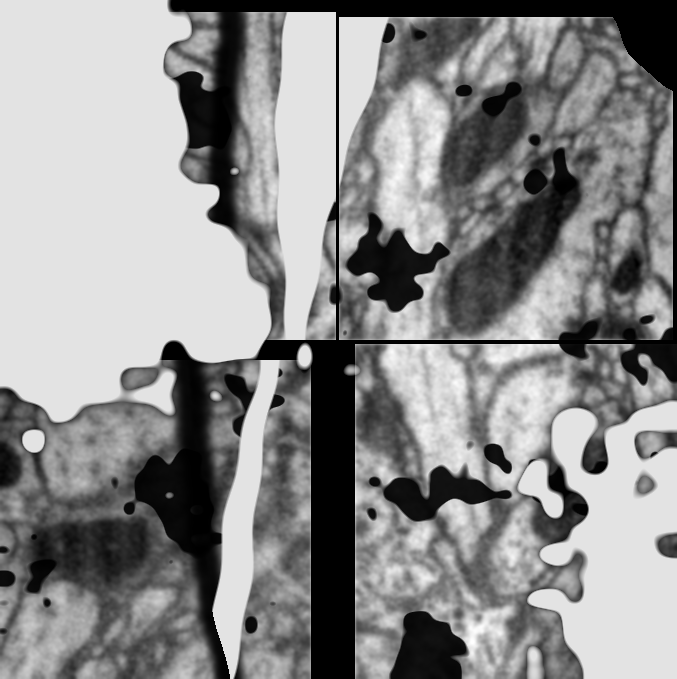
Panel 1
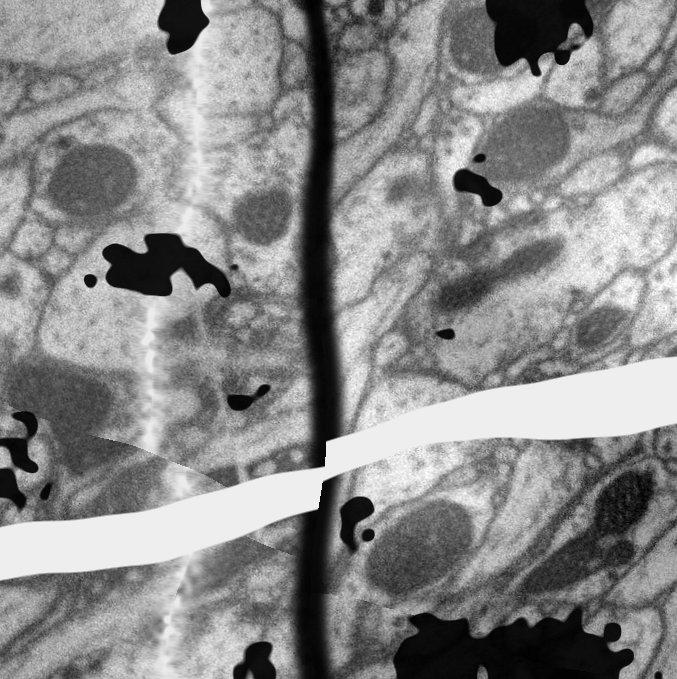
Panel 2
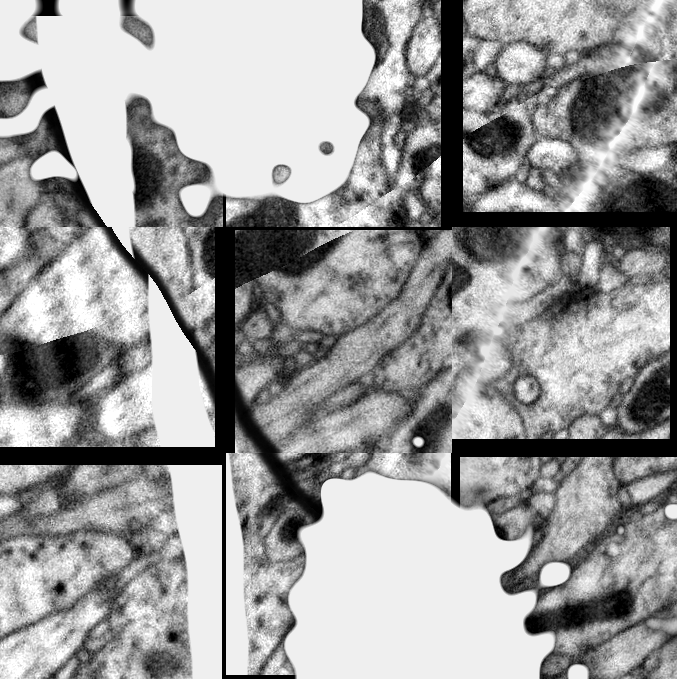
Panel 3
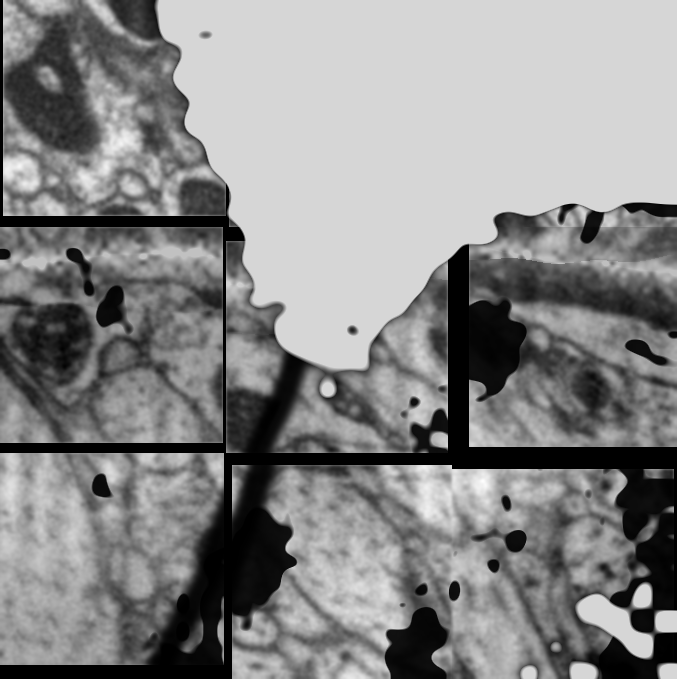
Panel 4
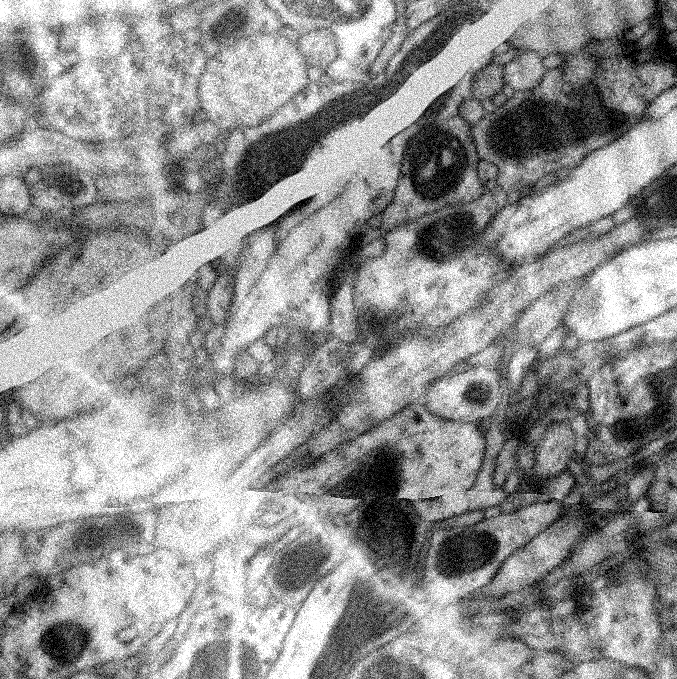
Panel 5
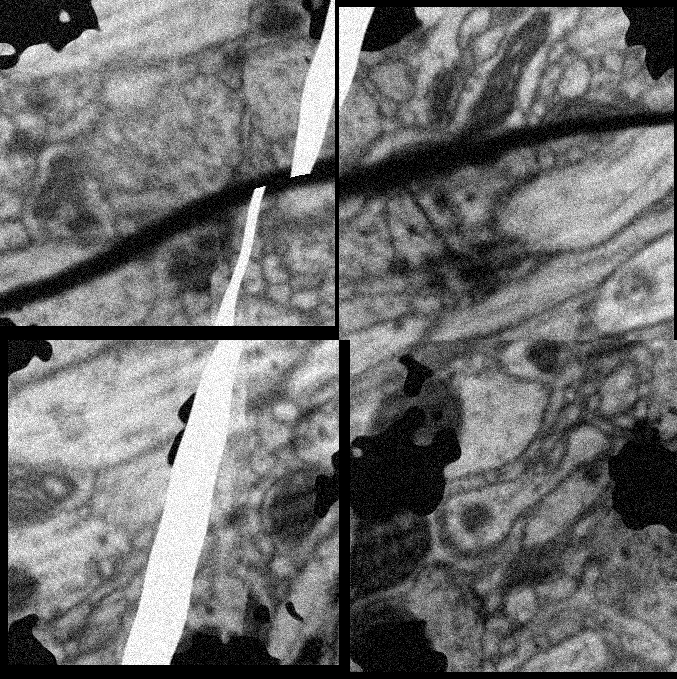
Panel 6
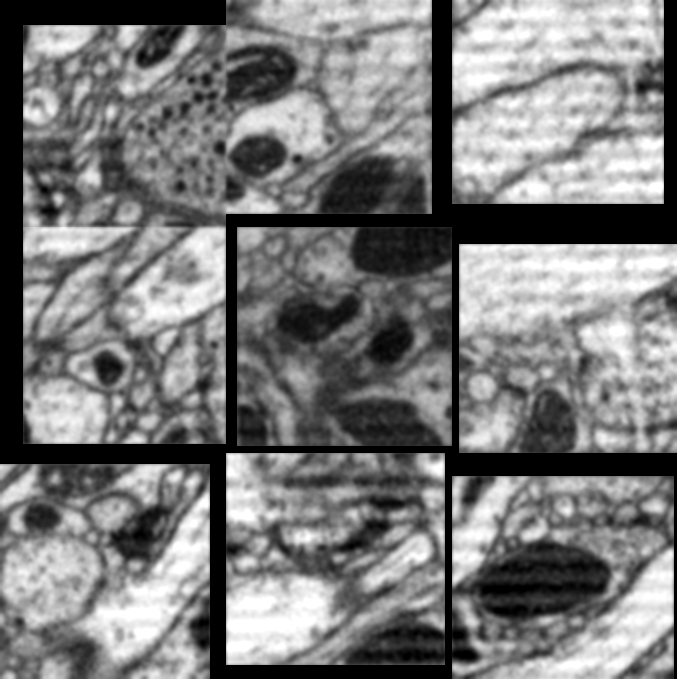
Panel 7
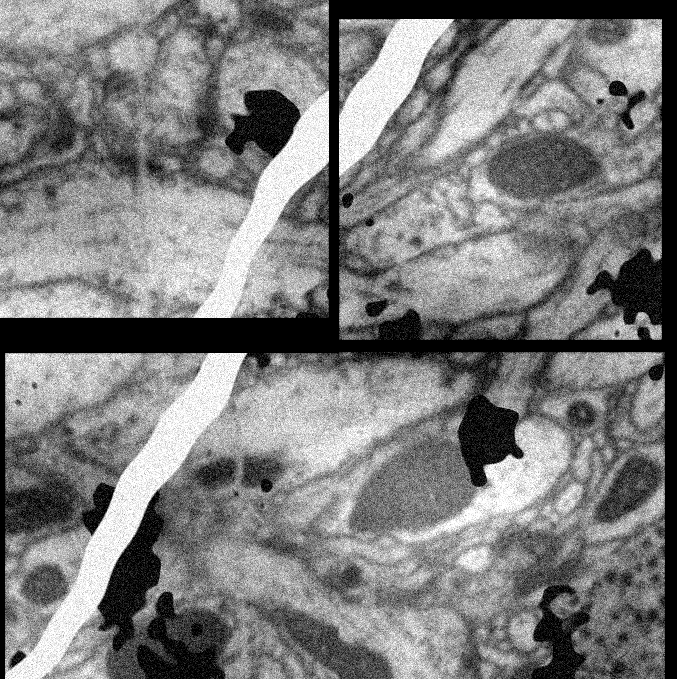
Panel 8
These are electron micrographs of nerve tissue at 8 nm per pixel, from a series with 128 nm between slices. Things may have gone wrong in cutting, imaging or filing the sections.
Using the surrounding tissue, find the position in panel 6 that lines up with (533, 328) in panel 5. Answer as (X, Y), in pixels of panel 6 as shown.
(577, 307)

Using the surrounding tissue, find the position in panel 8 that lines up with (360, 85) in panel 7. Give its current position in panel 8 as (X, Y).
(178, 548)

